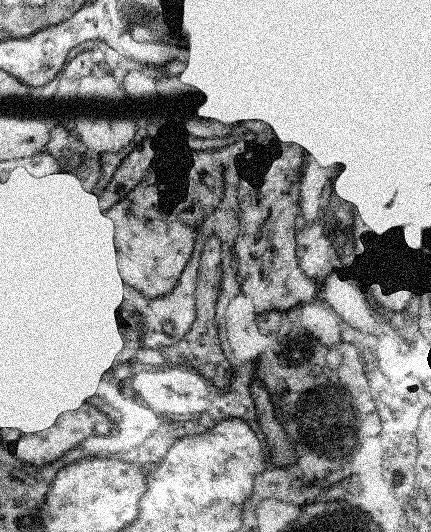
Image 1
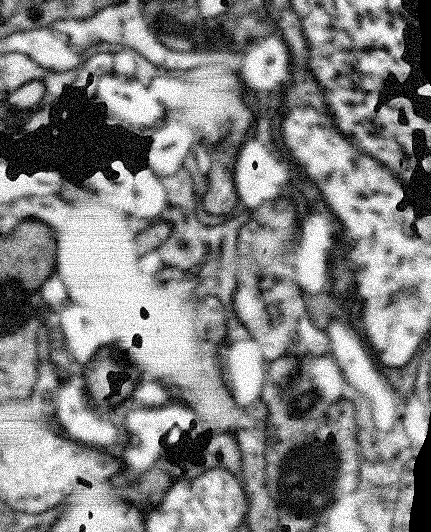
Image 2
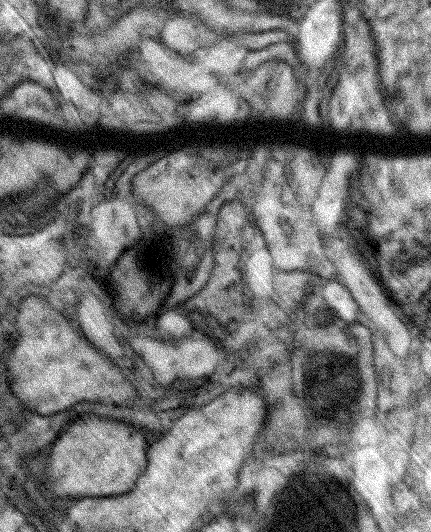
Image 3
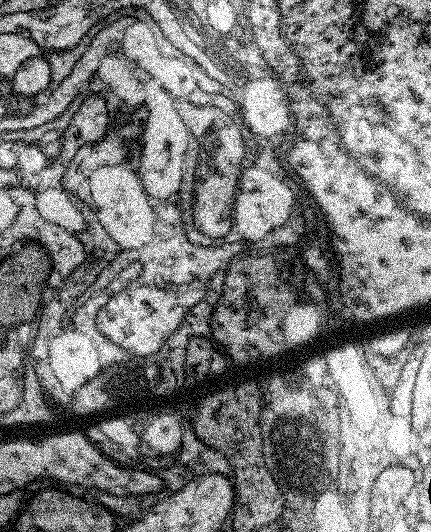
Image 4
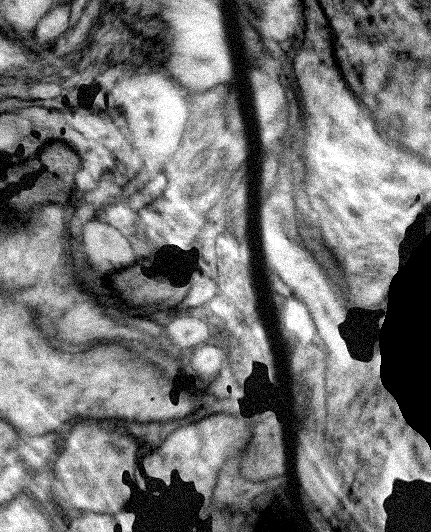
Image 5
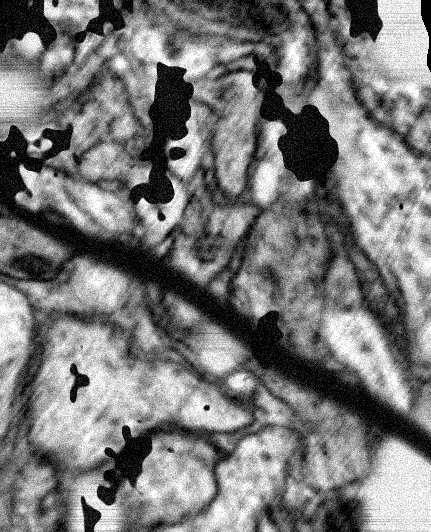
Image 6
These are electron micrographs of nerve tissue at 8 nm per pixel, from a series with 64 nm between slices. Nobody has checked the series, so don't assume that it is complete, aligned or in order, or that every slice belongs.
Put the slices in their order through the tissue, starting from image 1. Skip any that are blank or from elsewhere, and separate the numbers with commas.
1, 2, 3, 4, 5, 6

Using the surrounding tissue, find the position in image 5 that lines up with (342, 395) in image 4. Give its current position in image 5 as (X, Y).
(328, 348)

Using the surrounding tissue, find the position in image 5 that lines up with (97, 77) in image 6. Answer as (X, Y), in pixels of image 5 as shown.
(95, 17)

